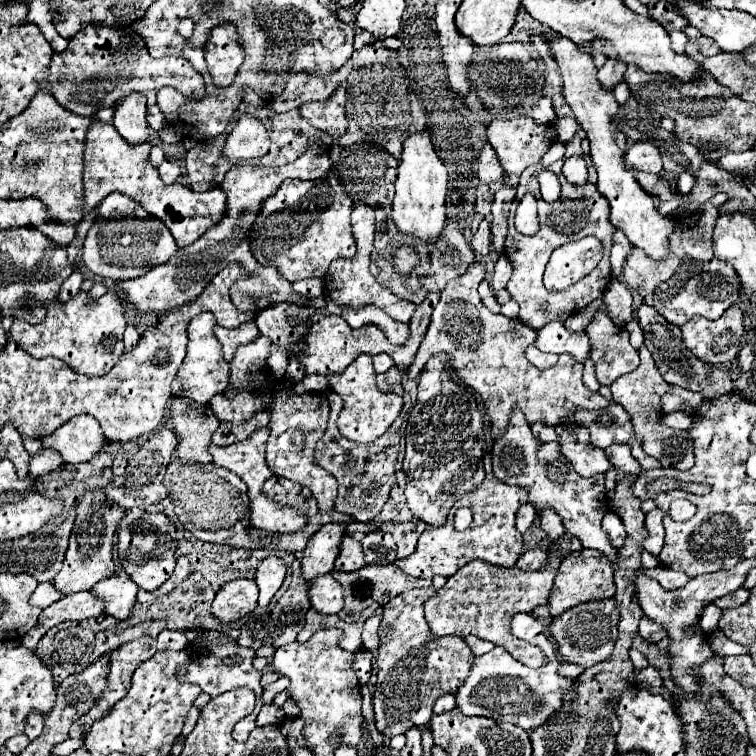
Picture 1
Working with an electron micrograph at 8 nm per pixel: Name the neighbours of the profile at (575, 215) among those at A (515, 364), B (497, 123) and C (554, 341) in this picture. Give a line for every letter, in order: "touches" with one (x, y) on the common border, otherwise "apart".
A: touches (526, 324)
B: touches (523, 170)
C: touches (549, 321)

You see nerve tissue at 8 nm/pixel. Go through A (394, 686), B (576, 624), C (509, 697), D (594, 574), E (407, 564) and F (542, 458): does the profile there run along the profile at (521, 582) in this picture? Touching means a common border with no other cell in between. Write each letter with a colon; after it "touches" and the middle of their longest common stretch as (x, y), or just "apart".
A: touches (429, 626)
B: apart
C: touches (514, 615)
D: touches (553, 579)
E: touches (483, 561)
F: touches (575, 537)

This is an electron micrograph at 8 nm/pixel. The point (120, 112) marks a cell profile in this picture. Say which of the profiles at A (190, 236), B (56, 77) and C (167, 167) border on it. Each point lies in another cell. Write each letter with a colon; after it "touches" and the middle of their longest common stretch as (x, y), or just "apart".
A: touches (126, 139)
B: touches (144, 98)
C: apart

